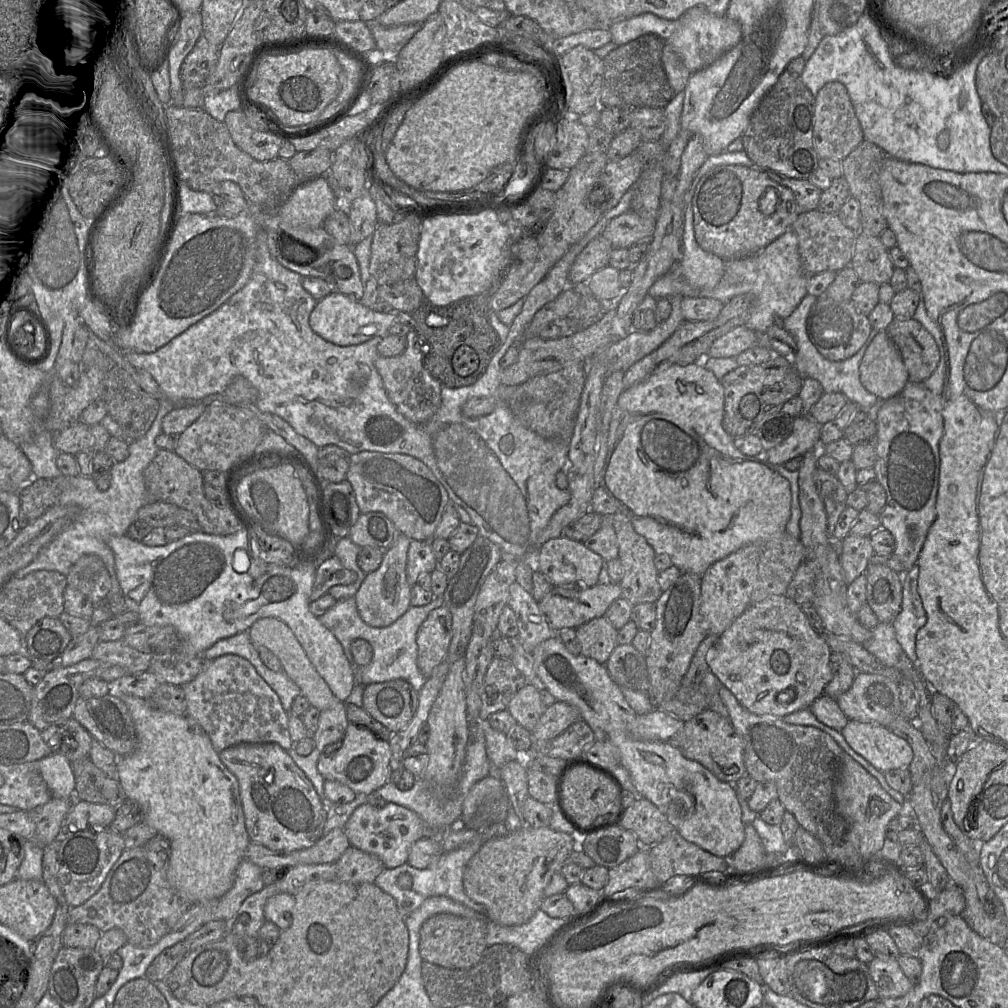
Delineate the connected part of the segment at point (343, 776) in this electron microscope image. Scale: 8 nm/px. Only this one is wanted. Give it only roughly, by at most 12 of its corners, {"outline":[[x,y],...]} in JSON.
{"outline":[[349,722],[320,754],[326,780],[370,795],[391,775],[388,741]]}

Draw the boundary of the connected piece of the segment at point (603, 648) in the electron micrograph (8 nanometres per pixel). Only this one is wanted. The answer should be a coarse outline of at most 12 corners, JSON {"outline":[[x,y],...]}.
{"outline":[[604,616],[576,628],[580,654],[605,665],[618,630]]}

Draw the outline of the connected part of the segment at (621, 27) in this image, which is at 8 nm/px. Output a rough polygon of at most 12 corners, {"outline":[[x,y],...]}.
{"outline":[[643,13],[614,23],[612,42],[622,46],[645,34],[667,40],[678,20]]}

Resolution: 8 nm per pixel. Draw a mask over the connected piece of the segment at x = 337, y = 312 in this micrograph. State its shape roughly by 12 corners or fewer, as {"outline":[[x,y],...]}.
{"outline":[[371,275],[360,301],[333,291],[317,301],[311,329],[338,346],[384,337],[396,311],[378,300]]}

